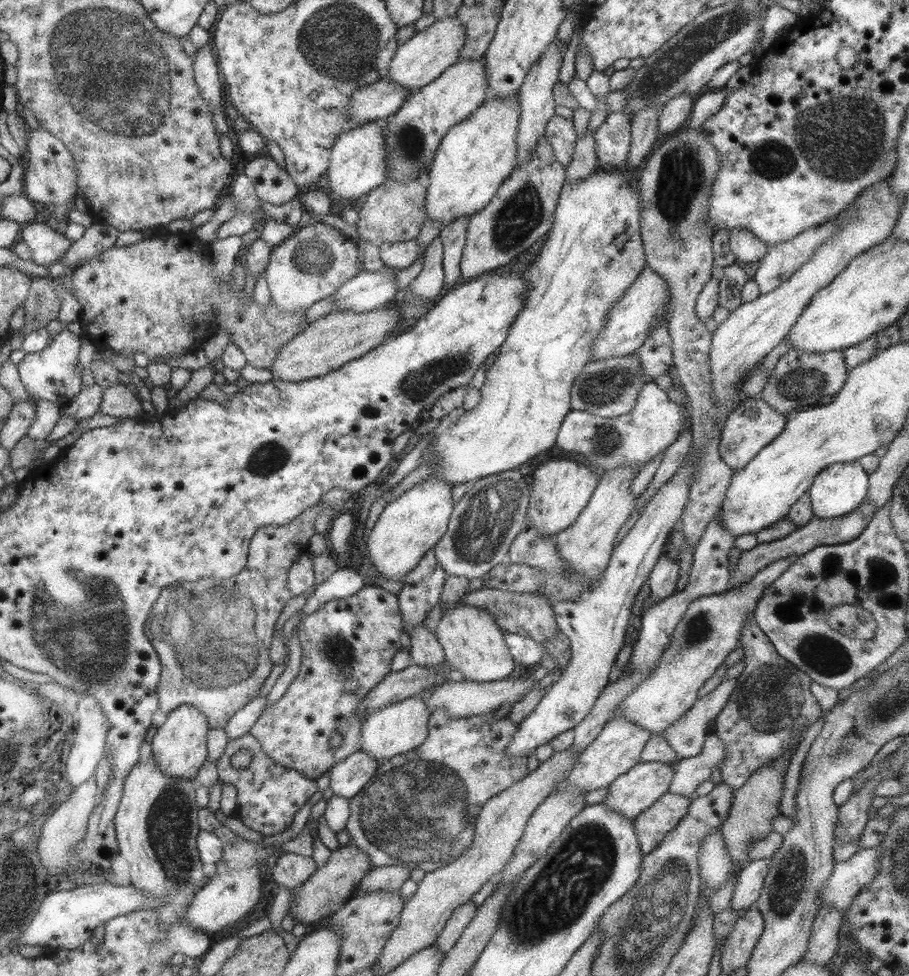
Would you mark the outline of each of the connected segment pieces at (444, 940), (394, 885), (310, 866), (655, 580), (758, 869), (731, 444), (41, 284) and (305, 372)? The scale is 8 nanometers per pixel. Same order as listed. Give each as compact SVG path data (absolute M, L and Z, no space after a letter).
M467 901L460 904L447 919L443 930L434 939L434 944L443 954L445 954L461 936L466 924L475 914L476 904L473 901Z
M404 866L373 867L361 880L353 896L367 891L397 891L409 878L410 868Z
M292 852L270 862L269 878L281 888L293 889L305 882L316 869L315 862L309 856L299 856Z
M661 554L659 560L653 565L653 570L649 574L649 595L651 597L651 606L659 604L667 596L671 596L675 590L675 584L679 579L679 565L669 558L667 554Z
M769 859L750 860L738 872L731 909L747 909L754 906L769 870Z
M759 397L743 399L727 414L721 424L718 448L721 460L734 471L741 470L783 430L787 417Z
M33 278L23 304L22 334L45 327L50 320L56 318L60 304L52 281Z
M386 307L358 313L352 310L328 312L310 322L281 347L268 370L273 379L291 382L325 376L385 342L389 338L389 332L394 330L399 316L397 308Z

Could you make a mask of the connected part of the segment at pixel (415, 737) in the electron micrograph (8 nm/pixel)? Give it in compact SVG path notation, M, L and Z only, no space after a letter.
M420 696L408 697L403 701L395 701L383 708L371 711L362 722L358 751L367 753L369 757L381 762L396 754L413 750L428 735L429 715L430 710Z

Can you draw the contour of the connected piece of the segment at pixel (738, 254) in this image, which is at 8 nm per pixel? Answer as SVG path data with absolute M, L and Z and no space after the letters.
M731 229L728 244L737 263L757 262L767 252L768 246L745 229Z

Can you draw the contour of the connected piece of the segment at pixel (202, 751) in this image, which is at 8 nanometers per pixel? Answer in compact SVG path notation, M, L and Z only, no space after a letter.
M184 704L171 710L150 742L151 755L157 761L158 769L171 777L193 779L206 759L206 732L209 729L206 716L194 706Z

